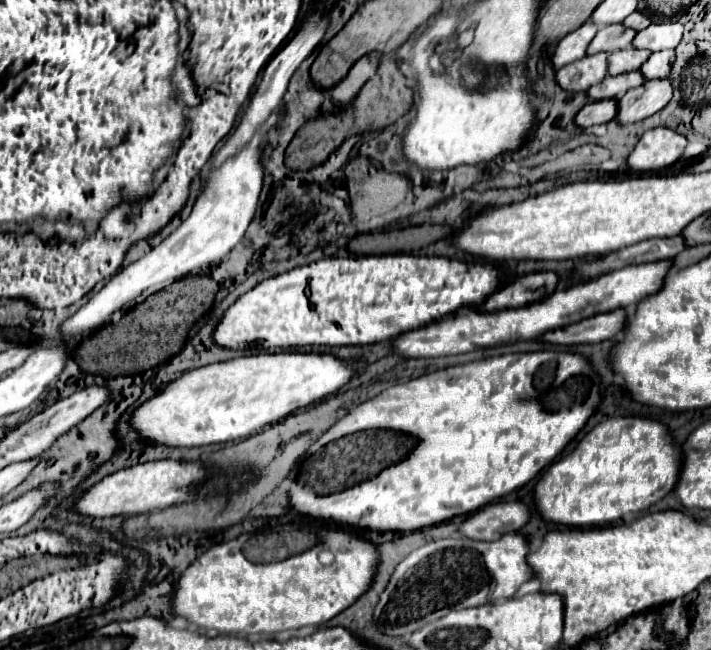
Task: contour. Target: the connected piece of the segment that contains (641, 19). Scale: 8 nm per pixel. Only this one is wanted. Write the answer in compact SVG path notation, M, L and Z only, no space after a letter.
M634 11L634 13L630 13L630 17L624 19L624 25L640 31L640 29L646 29L648 25L652 25L652 19L650 19L650 15L646 15L646 13Z

